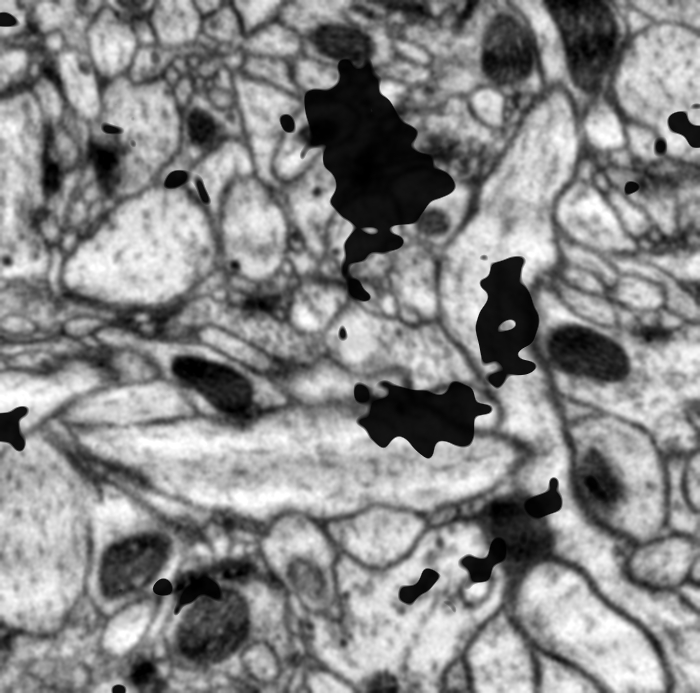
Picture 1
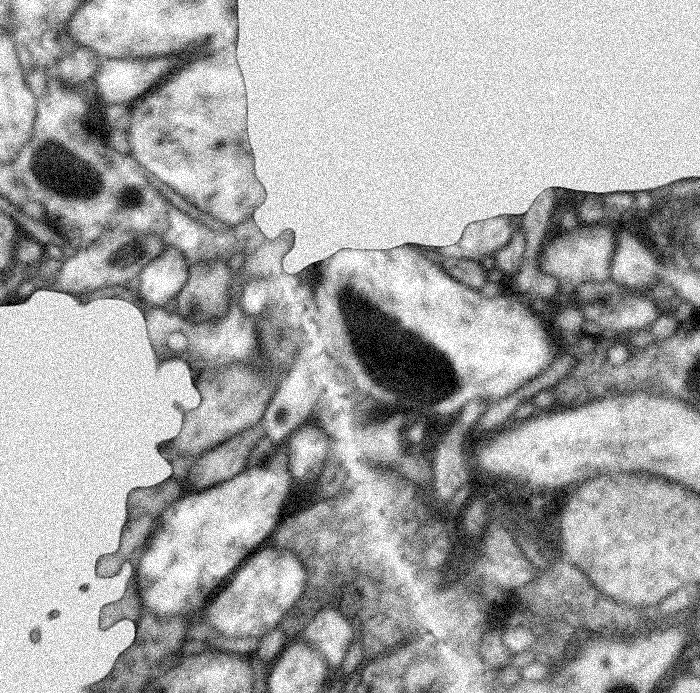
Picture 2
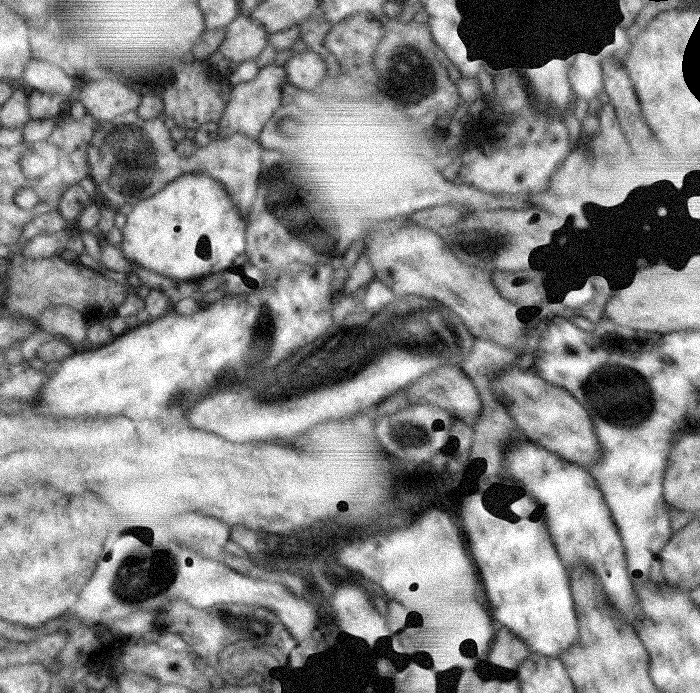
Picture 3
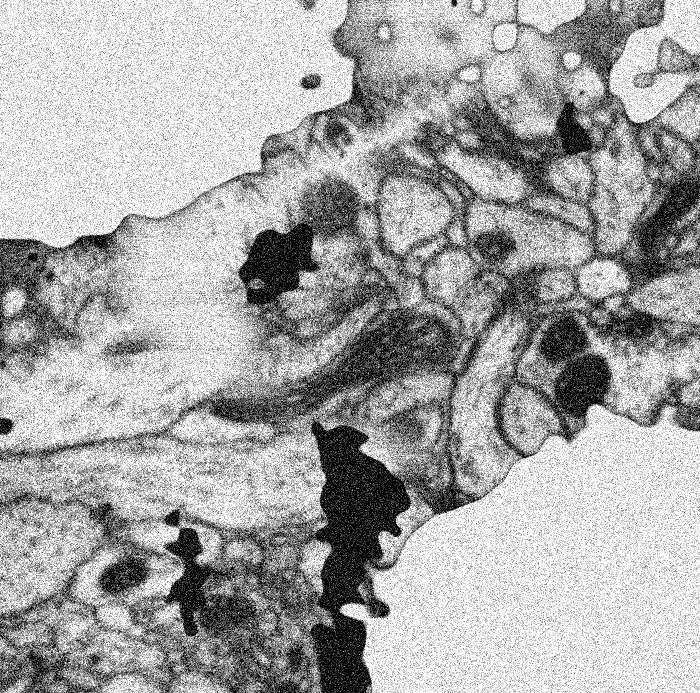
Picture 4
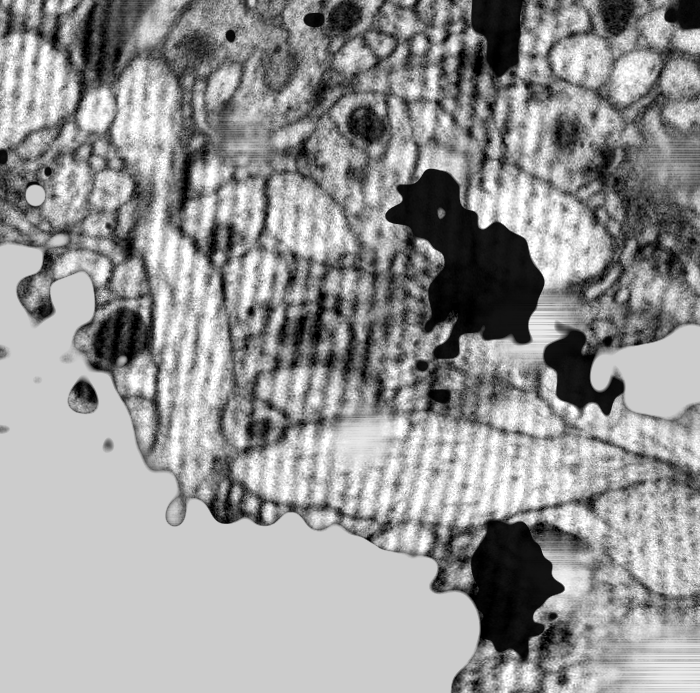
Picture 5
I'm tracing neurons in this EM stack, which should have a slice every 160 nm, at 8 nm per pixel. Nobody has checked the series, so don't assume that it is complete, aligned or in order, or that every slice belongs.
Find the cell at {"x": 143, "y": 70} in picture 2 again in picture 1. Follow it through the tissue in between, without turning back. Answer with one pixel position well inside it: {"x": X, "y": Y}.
{"x": 602, "y": 128}

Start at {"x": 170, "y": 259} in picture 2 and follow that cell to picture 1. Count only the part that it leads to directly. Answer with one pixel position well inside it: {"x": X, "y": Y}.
{"x": 640, "y": 295}

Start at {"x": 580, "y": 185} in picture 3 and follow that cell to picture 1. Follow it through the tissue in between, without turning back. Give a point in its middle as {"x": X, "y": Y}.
{"x": 634, "y": 219}

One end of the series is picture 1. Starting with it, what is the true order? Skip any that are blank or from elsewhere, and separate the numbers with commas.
1, 5, 4, 3, 2

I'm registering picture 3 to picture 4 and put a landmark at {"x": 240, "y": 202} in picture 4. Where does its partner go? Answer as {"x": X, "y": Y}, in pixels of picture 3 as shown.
{"x": 191, "y": 199}

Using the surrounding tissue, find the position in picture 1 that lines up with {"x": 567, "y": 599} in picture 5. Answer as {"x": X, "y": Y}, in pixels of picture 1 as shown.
{"x": 151, "y": 624}

